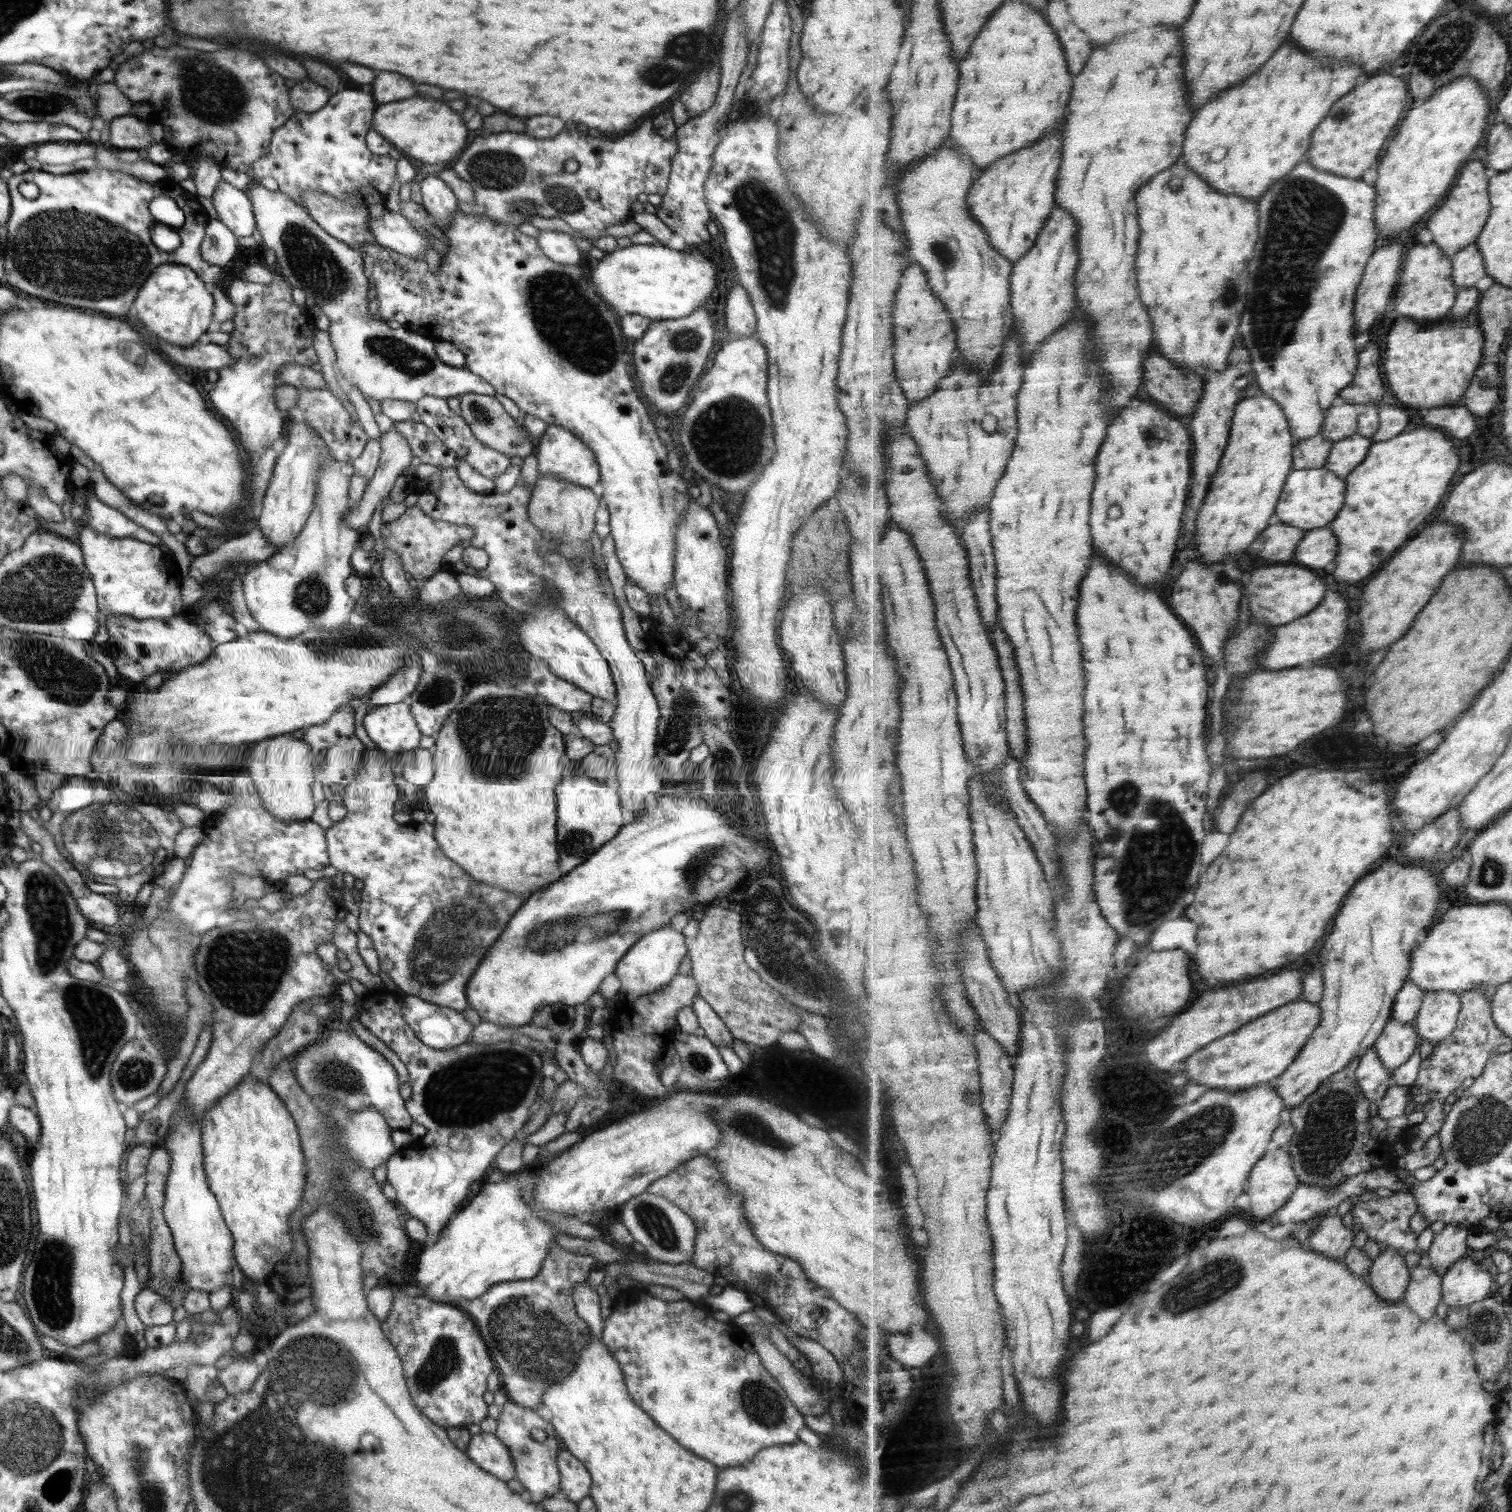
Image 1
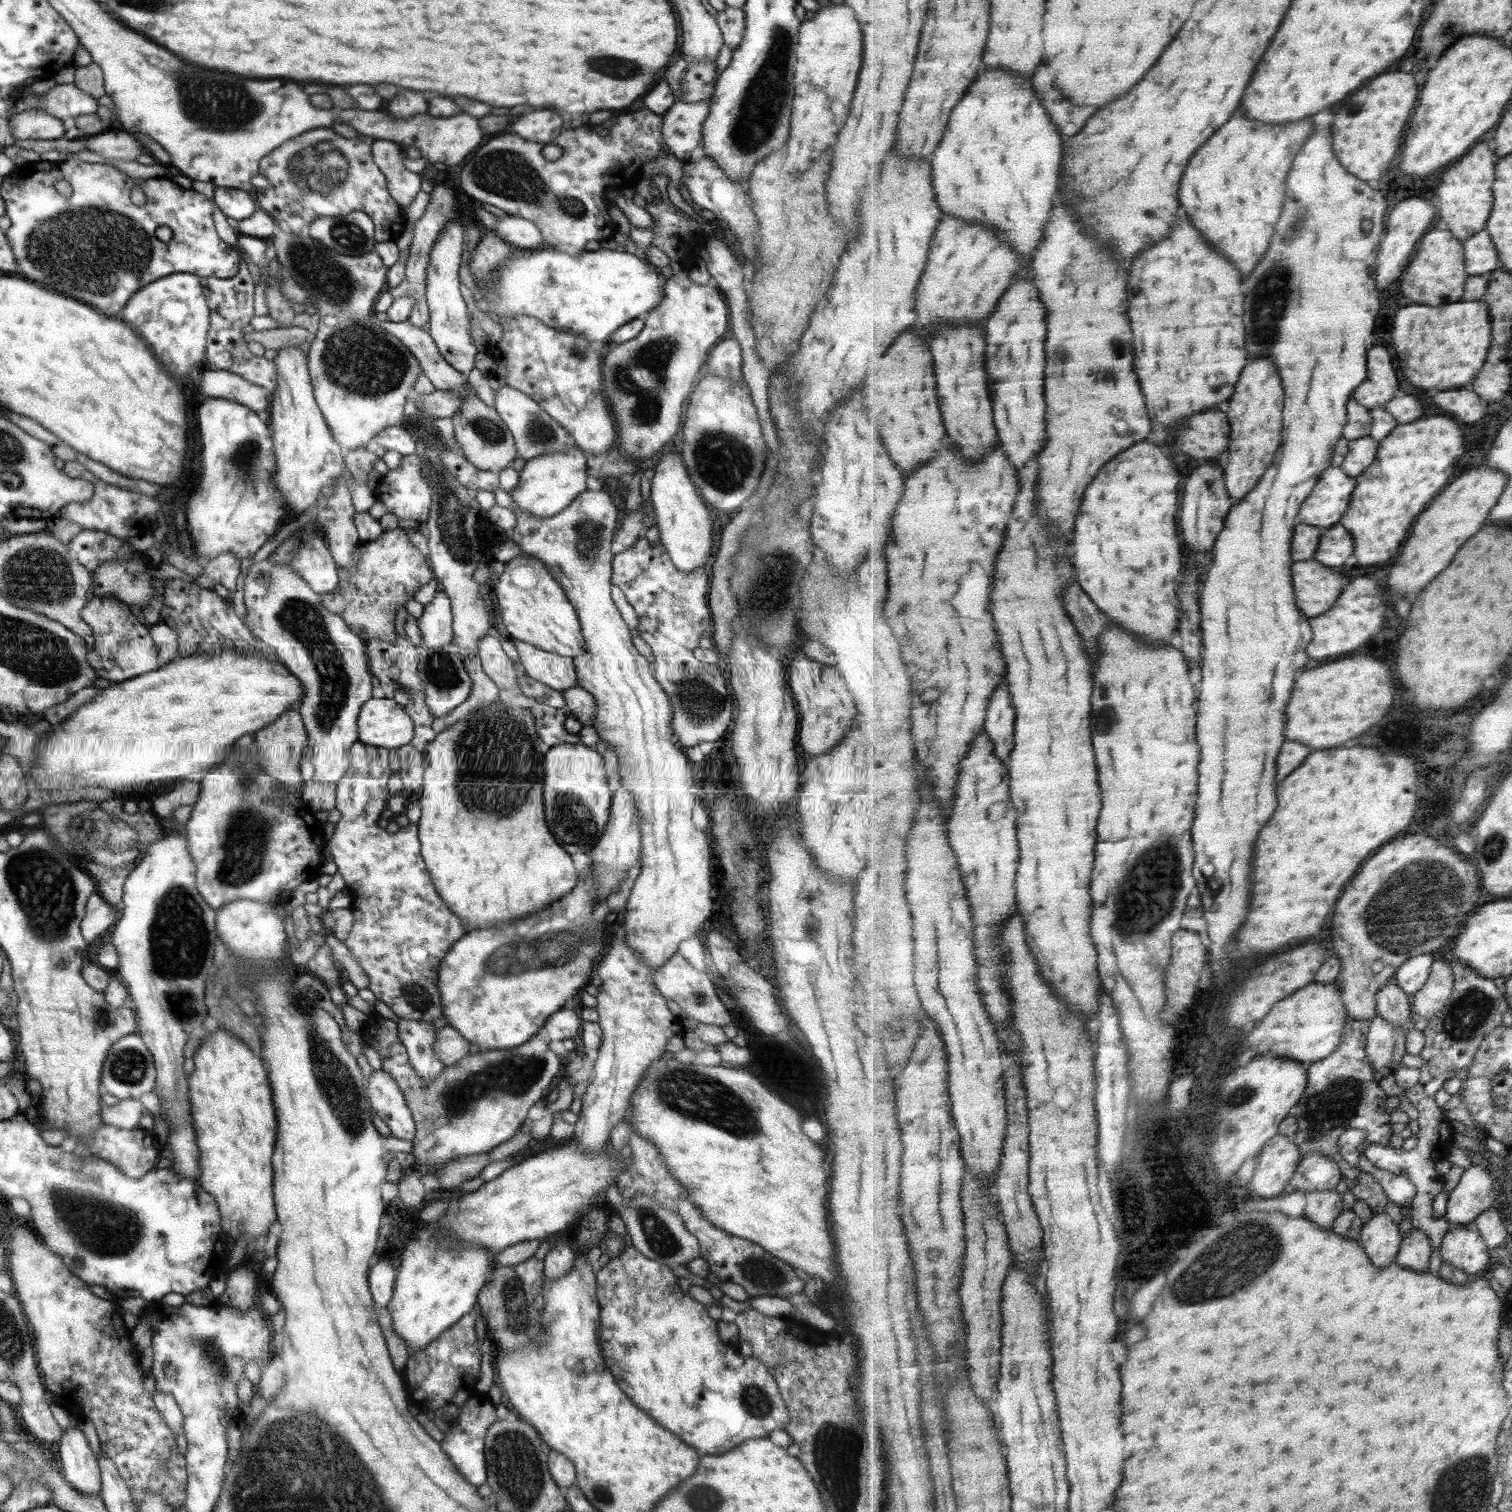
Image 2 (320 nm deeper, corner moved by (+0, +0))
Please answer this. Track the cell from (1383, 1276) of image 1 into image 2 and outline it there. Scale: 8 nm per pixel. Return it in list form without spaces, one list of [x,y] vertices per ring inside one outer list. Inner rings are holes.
[[[1378,1213],[1365,1223],[1361,1242],[1374,1266],[1388,1268],[1399,1262],[1404,1239],[1404,1234],[1393,1216]]]

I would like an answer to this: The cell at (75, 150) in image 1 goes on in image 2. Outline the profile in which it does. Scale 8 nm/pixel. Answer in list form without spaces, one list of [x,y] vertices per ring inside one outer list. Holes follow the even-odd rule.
[[[108,129],[107,132],[87,137],[88,150],[97,152],[105,158],[114,158],[118,160],[134,160],[146,152],[136,136],[129,132],[113,131]]]

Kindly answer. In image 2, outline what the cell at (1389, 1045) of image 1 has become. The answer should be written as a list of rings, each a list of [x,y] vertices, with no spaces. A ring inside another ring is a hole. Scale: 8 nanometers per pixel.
[[[1394,977],[1389,983],[1388,986],[1385,986],[1378,993],[1378,1006],[1379,1014],[1384,1018],[1390,1019],[1393,1023],[1396,1023],[1399,1027],[1404,1028],[1405,1024],[1408,1021],[1414,1019],[1414,1010],[1413,1010],[1413,996],[1408,994],[1399,984],[1398,979]]]

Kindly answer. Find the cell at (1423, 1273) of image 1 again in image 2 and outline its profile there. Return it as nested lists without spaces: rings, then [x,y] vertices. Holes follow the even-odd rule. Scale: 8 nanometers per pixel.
[[[1413,1228],[1404,1239],[1398,1264],[1410,1270],[1429,1272],[1430,1260],[1434,1254],[1433,1247],[1430,1237],[1425,1232]]]

